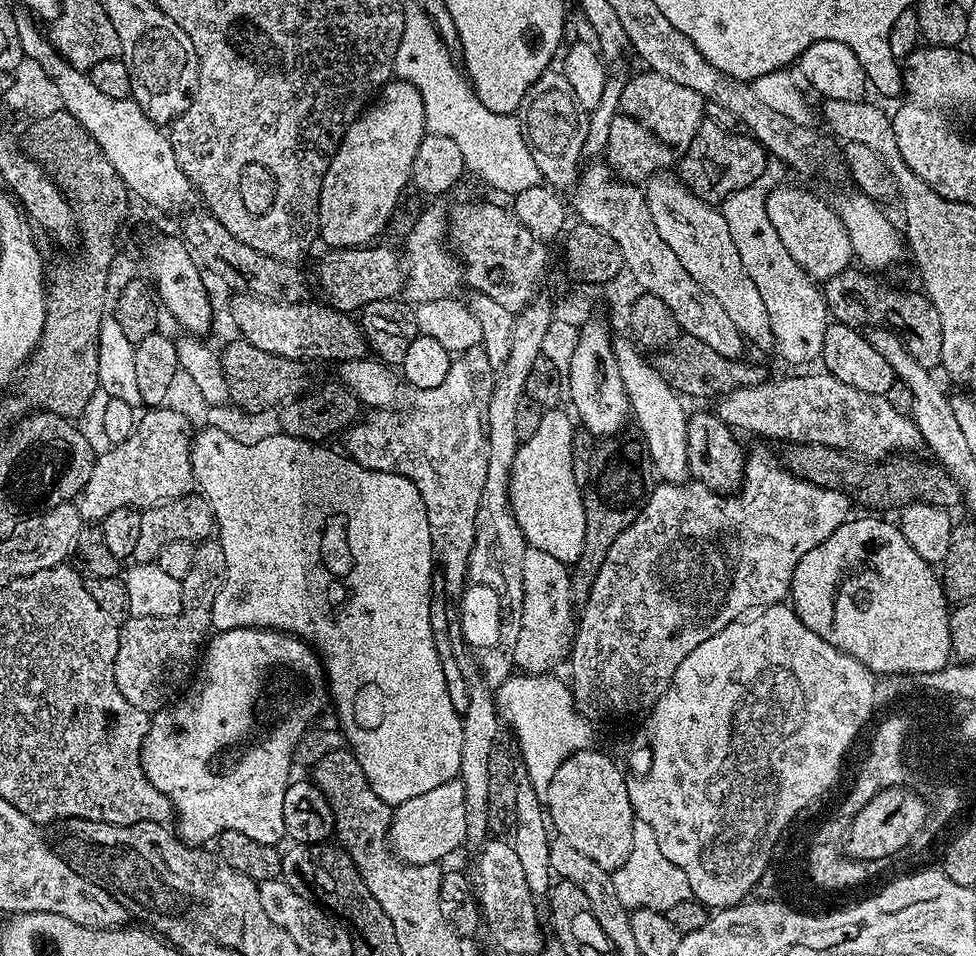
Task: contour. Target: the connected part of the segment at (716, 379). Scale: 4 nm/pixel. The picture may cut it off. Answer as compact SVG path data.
M681 333L672 347L655 353L652 358L655 369L679 395L694 398L715 397L714 399L723 398L736 389L767 381L768 374L760 365L746 361L726 358L725 355L707 346L706 342L688 333Z

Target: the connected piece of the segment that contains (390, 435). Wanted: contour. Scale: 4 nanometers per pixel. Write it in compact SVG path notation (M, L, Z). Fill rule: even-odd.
M463 358L453 359L452 365L450 366L450 374L446 374L446 379L442 381L439 386L423 389L421 396L424 397L421 398L420 404L414 405L413 408L406 409L401 416L395 416L395 411L392 410L376 410L371 414L368 414L372 416L366 417L367 415L365 415L363 419L347 429L345 436L348 437L344 440L345 446L343 445L347 455L351 456L352 459L357 460L362 466L366 466L370 470L378 470L379 472L389 472L390 474L405 476L406 478L410 478L410 482L414 482L414 486L418 486L418 494L422 494L422 502L426 506L426 514L428 515L428 521L430 522L430 534L432 535L430 547L434 553L434 560L438 565L439 575L440 572L444 575L444 577L442 577L442 583L445 589L452 594L459 593L461 589L465 587L466 581L470 576L468 573L468 563L470 562L471 547L474 546L475 514L478 511L478 502L481 497L482 486L485 485L486 481L488 433L486 431L485 417L482 415L481 405L476 405L476 395L478 395L478 389L476 383L471 380L466 362Z

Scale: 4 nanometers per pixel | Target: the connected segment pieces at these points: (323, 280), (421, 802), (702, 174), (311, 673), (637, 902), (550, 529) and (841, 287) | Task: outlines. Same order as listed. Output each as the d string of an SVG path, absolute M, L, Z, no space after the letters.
M365 246L329 251L316 268L316 280L324 291L323 299L331 307L349 314L359 313L370 302L391 300L401 295L406 269L401 257L388 248Z
M460 779L442 782L410 802L395 805L388 842L393 854L406 864L440 864L467 838L463 782Z
M705 118L690 150L678 165L678 176L699 200L720 206L732 192L758 182L769 163L768 152L755 137L744 132L731 132L715 124L712 119Z
M235 628L225 632L216 632L203 649L202 659L199 661L198 671L191 681L190 688L191 686L192 692L185 691L175 703L160 709L148 721L148 733L140 751L140 761L146 778L150 782L154 782L154 786L158 790L162 790L162 794L172 803L174 824L177 824L175 827L178 829L178 835L185 844L204 846L207 845L207 840L208 843L215 841L221 832L238 830L242 834L254 838L254 842L279 845L280 839L283 841L286 836L282 818L282 798L290 783L288 771L294 768L296 748L309 729L313 727L312 719L324 707L327 709L330 704L328 677L324 674L324 666L316 649L309 641L302 640L299 636L294 636L290 632L275 632L273 628Z
M634 822L634 842L630 846L630 858L622 862L622 866L611 873L614 890L618 893L618 902L629 910L645 908L667 914L670 906L678 906L678 902L693 899L691 886L686 874L662 854L658 846L658 838L654 838L654 830L646 826L646 822Z
M563 407L547 409L535 434L519 445L509 476L509 502L531 547L561 558L575 558L582 554L586 514L582 490L574 482L572 469L572 439L576 428L573 417L564 411Z
M847 270L823 281L822 293L829 317L833 321L853 326L887 326L899 333L906 350L910 350L912 357L923 368L939 365L942 358L942 318L938 318L938 310L927 295L923 291L899 292L896 288L887 288L875 280L875 275L864 270L857 271Z

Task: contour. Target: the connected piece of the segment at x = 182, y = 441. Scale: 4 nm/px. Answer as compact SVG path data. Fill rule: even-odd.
M156 406L145 416L141 415L136 421L134 430L126 442L111 445L109 452L100 452L94 462L94 470L90 470L90 482L80 492L78 507L80 519L84 522L99 522L110 514L110 510L119 508L135 508L143 510L168 500L178 499L193 491L192 479L192 436L188 432L188 420L176 408Z

